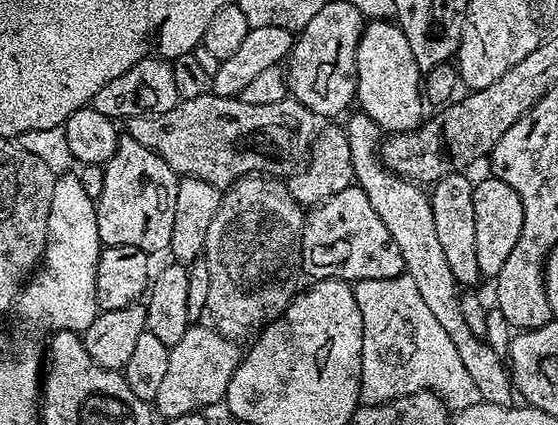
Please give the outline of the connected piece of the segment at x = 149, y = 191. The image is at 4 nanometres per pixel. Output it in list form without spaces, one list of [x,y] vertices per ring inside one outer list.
[[[125,136],[119,137],[116,144],[116,152],[108,159],[104,167],[104,192],[96,199],[96,228],[103,247],[131,246],[147,252],[153,252],[153,250],[165,251],[172,240],[172,219],[176,217],[176,188],[178,187],[178,180],[179,175],[174,174],[172,168],[168,168],[168,164],[164,164],[164,160],[160,160],[160,156],[156,156],[156,152],[144,148],[144,144],[139,144],[136,140]]]

